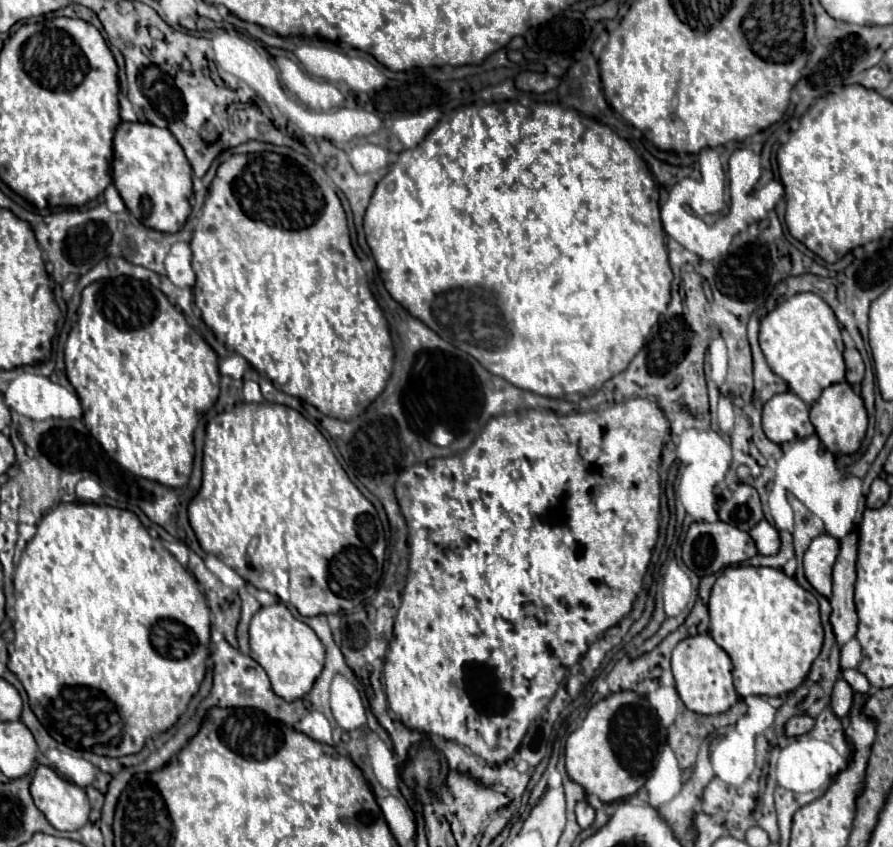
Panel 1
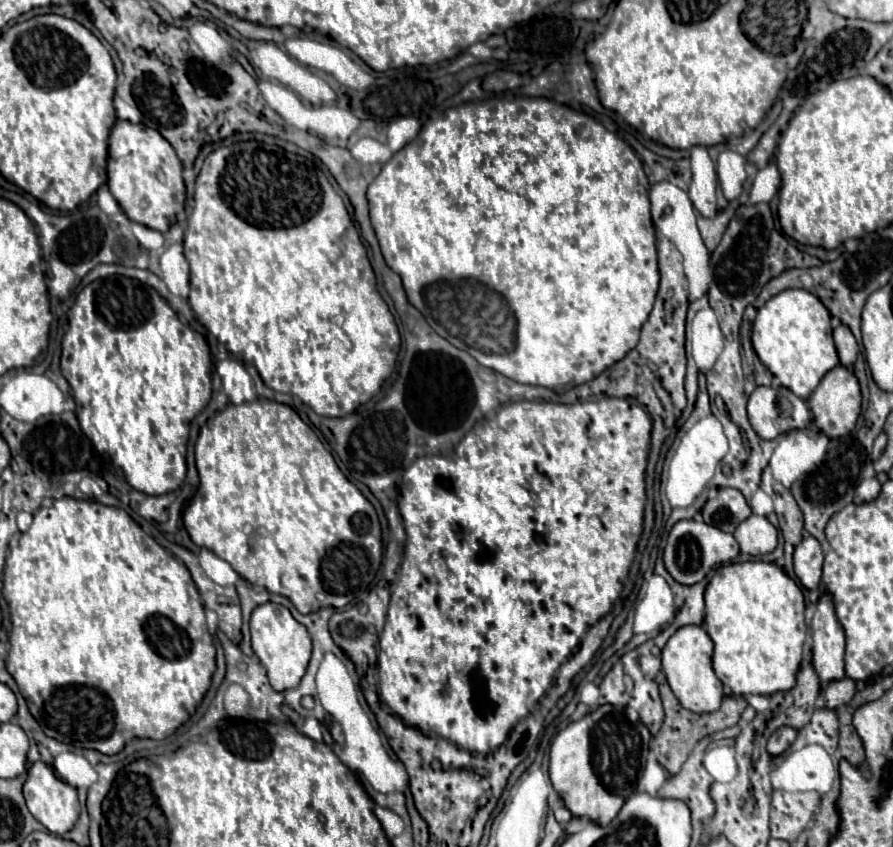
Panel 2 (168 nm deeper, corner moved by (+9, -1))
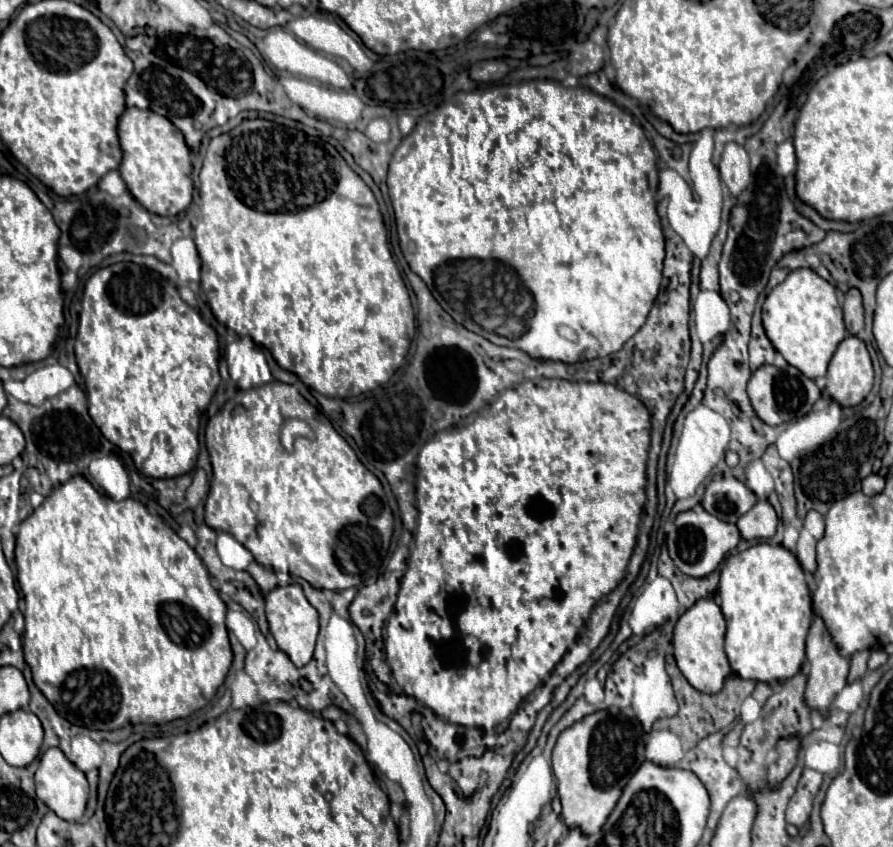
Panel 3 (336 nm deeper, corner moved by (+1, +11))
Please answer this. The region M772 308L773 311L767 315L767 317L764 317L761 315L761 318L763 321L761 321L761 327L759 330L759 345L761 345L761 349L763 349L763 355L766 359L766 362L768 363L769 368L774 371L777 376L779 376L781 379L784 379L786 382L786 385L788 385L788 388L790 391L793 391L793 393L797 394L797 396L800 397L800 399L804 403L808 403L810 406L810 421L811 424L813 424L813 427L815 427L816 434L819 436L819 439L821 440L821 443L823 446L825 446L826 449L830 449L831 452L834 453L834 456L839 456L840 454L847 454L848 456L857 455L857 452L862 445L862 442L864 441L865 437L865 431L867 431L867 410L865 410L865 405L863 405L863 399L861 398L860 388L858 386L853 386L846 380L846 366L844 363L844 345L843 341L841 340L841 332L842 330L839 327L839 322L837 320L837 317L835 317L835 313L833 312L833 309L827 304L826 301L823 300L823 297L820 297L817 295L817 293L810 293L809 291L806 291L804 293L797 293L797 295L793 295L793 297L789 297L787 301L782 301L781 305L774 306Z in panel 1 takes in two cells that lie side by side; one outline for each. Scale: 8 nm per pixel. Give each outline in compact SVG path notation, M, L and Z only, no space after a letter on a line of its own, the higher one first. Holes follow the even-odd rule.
M797 293L773 307L775 309L772 308L767 317L761 315L760 348L769 368L785 380L790 391L810 406L825 388L846 381L842 330L833 309L817 293Z
M848 381L834 383L821 392L819 399L810 405L810 421L815 427L816 434L826 449L830 449L834 456L847 454L857 455L867 431L867 410L863 405L860 388Z

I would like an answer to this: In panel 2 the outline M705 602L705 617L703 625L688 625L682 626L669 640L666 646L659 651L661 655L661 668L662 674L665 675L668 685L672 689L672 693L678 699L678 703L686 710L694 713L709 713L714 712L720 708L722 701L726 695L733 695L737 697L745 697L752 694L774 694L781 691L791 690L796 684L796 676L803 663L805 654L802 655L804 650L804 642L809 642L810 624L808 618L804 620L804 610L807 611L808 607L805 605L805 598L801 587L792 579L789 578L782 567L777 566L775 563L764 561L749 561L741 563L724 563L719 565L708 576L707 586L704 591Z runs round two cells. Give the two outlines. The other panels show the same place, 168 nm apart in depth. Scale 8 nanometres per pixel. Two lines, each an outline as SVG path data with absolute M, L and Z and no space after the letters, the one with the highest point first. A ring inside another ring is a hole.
M764 561L724 563L708 576L704 591L705 617L703 627L713 646L714 673L720 679L723 693L737 697L752 694L774 694L791 690L803 663L804 642L809 642L810 624L804 620L805 598L801 587L789 578L782 567Z
M703 625L682 626L659 651L662 674L665 675L678 703L694 713L709 713L720 708L725 697L720 679L714 673L713 646Z

